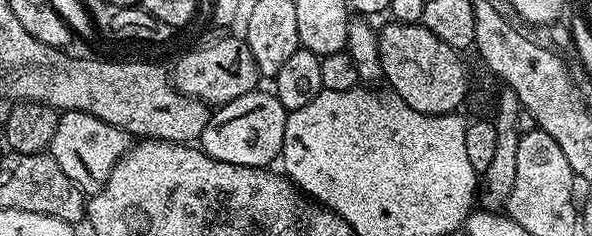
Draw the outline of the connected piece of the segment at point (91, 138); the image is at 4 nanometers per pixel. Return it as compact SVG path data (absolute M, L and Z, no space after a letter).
M64 111L57 121L57 133L53 133L49 154L84 193L94 193L101 190L105 181L109 181L109 173L113 173L128 146L127 132L84 111Z

